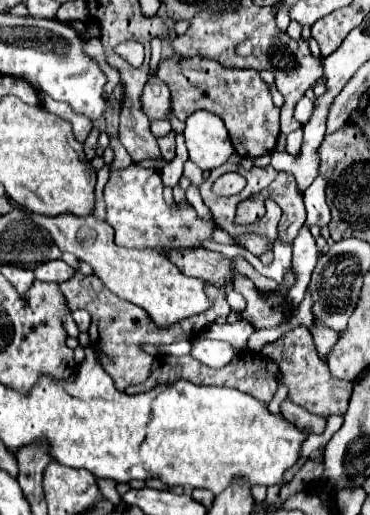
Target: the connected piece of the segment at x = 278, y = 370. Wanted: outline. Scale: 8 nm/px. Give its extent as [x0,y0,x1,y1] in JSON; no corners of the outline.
[261,326,351,418]

